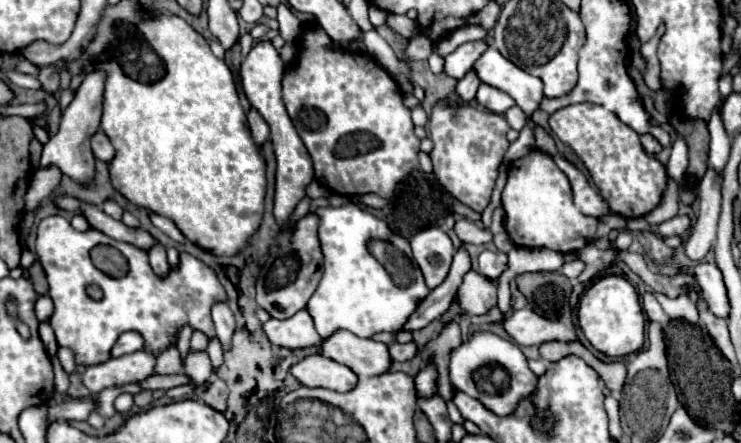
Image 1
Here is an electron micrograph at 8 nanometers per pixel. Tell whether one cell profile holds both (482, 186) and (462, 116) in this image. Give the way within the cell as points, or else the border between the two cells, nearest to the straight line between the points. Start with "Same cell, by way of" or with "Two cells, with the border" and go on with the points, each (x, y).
Same cell, by way of (474, 186)

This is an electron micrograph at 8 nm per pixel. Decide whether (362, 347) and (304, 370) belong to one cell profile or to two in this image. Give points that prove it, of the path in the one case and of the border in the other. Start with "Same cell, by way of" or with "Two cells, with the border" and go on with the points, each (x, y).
Two cells, with the border (318, 352), (340, 364), (344, 364), (344, 366), (348, 366), (359, 377)

